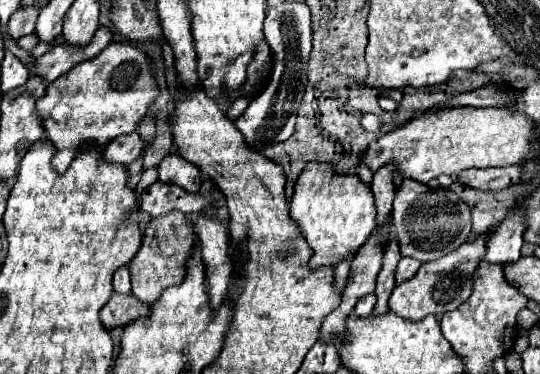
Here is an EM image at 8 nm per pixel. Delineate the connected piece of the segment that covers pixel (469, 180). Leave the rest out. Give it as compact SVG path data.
M507 167L467 169L457 175L459 185L479 189L479 191L499 191L499 189L505 189L505 187L517 183L517 181L519 181L517 173L513 173L513 169L507 169Z

